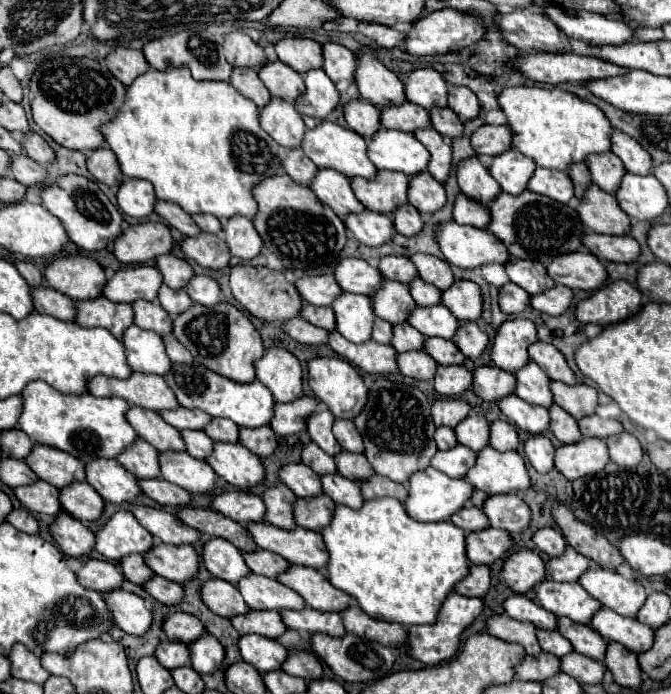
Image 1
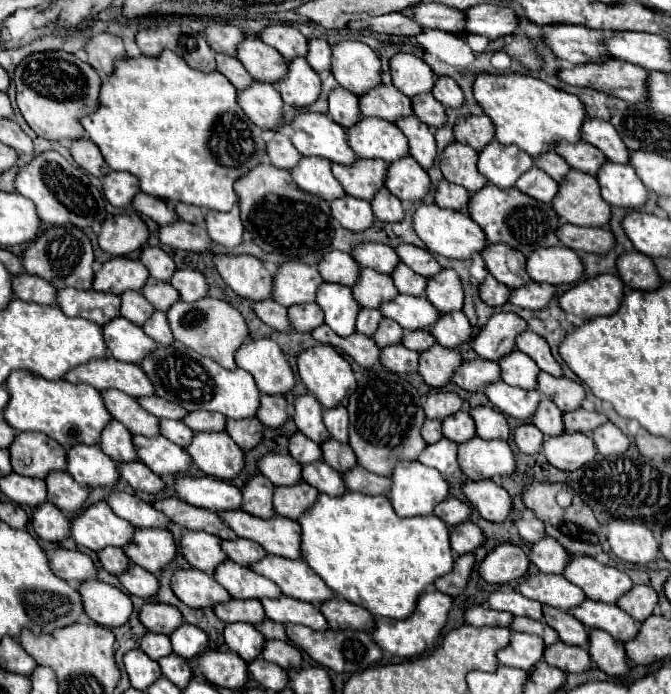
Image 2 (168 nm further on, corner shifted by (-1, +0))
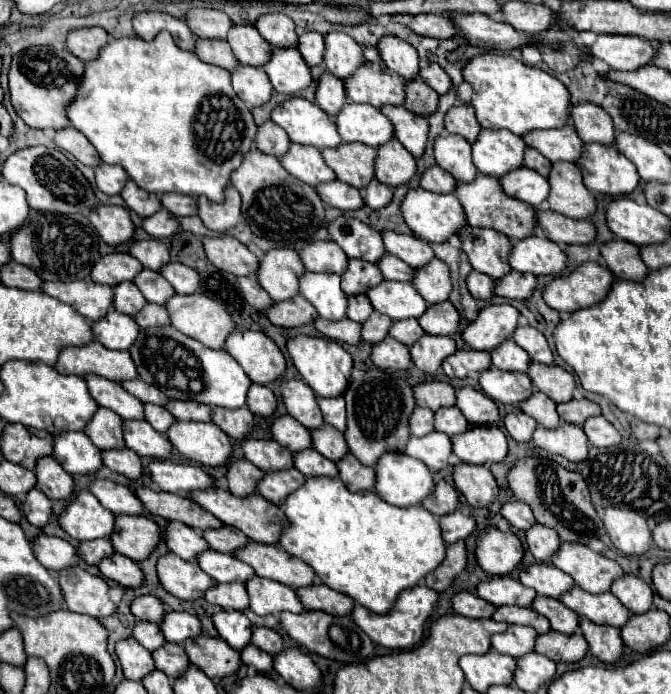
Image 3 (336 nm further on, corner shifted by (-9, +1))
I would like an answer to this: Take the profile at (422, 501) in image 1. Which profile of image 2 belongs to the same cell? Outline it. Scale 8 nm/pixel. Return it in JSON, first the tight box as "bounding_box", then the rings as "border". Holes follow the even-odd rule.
{"bounding_box":[388,460,448,516],"border":[[[402,460],[392,472],[392,490],[388,498],[398,516],[428,516],[448,496],[448,480],[422,462]]]}

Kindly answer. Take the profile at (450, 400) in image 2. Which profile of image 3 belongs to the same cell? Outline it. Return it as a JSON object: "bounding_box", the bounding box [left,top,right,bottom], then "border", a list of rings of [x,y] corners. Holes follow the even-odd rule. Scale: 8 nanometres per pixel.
{"bounding_box":[412,381,454,409],"border":[[[426,381],[412,387],[414,399],[418,407],[428,409],[440,409],[440,407],[452,407],[454,405],[454,387],[444,381]]]}

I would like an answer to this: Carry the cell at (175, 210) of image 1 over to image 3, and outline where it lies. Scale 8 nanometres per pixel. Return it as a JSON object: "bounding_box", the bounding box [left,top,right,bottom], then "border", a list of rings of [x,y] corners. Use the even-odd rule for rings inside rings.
{"bounding_box":[120,179,162,217],"border":[[[130,179],[126,181],[120,197],[126,201],[128,209],[138,213],[140,217],[150,217],[152,213],[156,213],[162,207],[156,195],[152,195],[144,189],[138,189],[138,185],[134,185],[134,181],[130,181]]]}

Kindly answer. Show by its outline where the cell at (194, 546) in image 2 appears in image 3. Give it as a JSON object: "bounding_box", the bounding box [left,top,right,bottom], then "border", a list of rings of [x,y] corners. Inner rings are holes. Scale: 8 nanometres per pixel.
{"bounding_box":[164,521,206,561],"border":[[[170,521],[168,527],[164,529],[164,541],[170,549],[170,553],[176,553],[178,557],[192,561],[198,557],[200,551],[206,551],[206,541],[200,531],[194,531],[192,527],[180,523],[180,521]]]}

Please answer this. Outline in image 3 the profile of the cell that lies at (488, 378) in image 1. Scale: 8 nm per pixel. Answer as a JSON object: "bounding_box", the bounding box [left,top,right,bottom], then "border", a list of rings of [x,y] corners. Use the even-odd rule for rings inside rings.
{"bounding_box":[442,349,490,379],"border":[[[462,349],[442,361],[442,371],[452,379],[464,379],[468,373],[480,373],[490,367],[490,353],[476,349]]]}

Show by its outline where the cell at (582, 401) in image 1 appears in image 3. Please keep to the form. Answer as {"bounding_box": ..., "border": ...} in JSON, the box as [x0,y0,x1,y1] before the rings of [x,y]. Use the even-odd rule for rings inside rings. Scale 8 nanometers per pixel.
{"bounding_box":[528,363,576,403],"border":[[[530,363],[528,377],[534,385],[534,389],[546,393],[556,403],[566,403],[572,399],[572,391],[576,387],[574,377],[564,371],[558,365],[542,365],[542,363]]]}

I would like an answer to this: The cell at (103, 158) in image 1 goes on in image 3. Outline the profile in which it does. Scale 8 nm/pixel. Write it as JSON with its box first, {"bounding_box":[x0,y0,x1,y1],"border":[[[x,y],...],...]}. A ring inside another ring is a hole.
{"bounding_box":[54,125,102,167],"border":[[[70,125],[54,133],[54,143],[56,143],[60,149],[72,153],[72,155],[74,155],[80,163],[84,163],[84,165],[94,167],[94,165],[102,163],[102,161],[98,161],[98,153],[94,153],[94,147],[90,145],[90,141],[86,141],[86,137],[82,137],[82,133],[78,133],[78,131],[76,131],[74,127],[70,127]]]}

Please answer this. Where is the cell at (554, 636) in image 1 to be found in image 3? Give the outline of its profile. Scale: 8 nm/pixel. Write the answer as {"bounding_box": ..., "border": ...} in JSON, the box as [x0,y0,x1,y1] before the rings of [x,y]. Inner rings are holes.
{"bounding_box":[492,605,550,633],"border":[[[502,605],[502,607],[496,607],[494,615],[492,615],[494,621],[504,621],[508,625],[530,625],[534,627],[538,633],[546,633],[550,631],[550,623],[546,621],[546,617],[542,617],[540,613],[534,613],[534,609],[528,609],[528,607],[516,607],[516,605]]]}

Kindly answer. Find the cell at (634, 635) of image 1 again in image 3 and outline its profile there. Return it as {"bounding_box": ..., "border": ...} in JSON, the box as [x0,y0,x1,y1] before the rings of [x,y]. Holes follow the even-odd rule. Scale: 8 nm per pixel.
{"bounding_box":[558,585,630,627],"border":[[[574,585],[566,593],[562,593],[558,599],[566,607],[570,607],[574,613],[588,617],[590,621],[594,621],[598,625],[622,627],[630,617],[630,611],[610,591],[592,595],[584,589],[580,589],[578,585]]]}

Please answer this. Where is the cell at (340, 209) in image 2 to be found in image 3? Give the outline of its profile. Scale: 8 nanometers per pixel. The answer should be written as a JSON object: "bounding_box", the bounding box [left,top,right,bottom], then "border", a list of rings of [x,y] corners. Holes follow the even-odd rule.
{"bounding_box":[314,179,364,211],"border":[[[338,179],[318,183],[318,187],[314,187],[314,189],[326,205],[338,207],[342,211],[356,211],[364,205],[360,191],[352,185],[346,185],[342,181],[338,181]]]}

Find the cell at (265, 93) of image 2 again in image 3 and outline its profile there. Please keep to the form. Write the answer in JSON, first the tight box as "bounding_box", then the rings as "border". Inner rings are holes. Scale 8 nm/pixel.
{"bounding_box":[230,65,270,107],"border":[[[238,65],[230,75],[234,93],[246,103],[246,107],[264,105],[270,99],[270,81],[266,81],[266,73],[262,73],[260,67]]]}

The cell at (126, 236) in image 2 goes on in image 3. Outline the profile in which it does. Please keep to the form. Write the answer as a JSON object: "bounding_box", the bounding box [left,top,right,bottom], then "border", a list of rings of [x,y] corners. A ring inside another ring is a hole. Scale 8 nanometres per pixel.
{"bounding_box":[88,205,134,245],"border":[[[98,205],[96,209],[90,211],[88,219],[108,245],[128,243],[134,235],[134,225],[130,221],[130,213],[124,207]]]}

